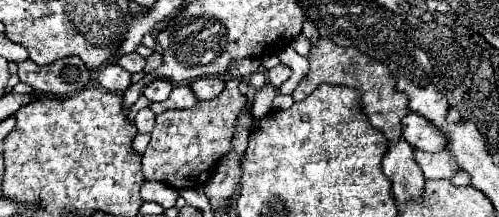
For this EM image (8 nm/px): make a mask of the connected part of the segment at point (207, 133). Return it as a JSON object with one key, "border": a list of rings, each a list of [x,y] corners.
{"border":[[[228,78],[222,94],[208,102],[198,102],[190,110],[168,110],[156,116],[152,140],[142,156],[142,170],[148,180],[164,182],[172,188],[204,186],[214,174],[218,160],[226,154],[234,136],[234,122],[246,104],[246,96],[238,90],[238,80]]]}

